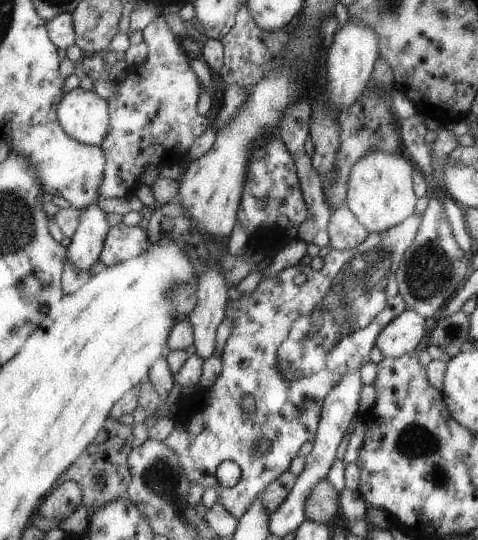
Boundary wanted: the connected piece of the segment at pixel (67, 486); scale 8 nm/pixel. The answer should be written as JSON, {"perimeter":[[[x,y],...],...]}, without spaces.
{"perimeter":[[[68,481],[61,487],[56,487],[44,504],[39,508],[38,515],[59,521],[71,518],[84,504],[84,491],[81,484]]]}

